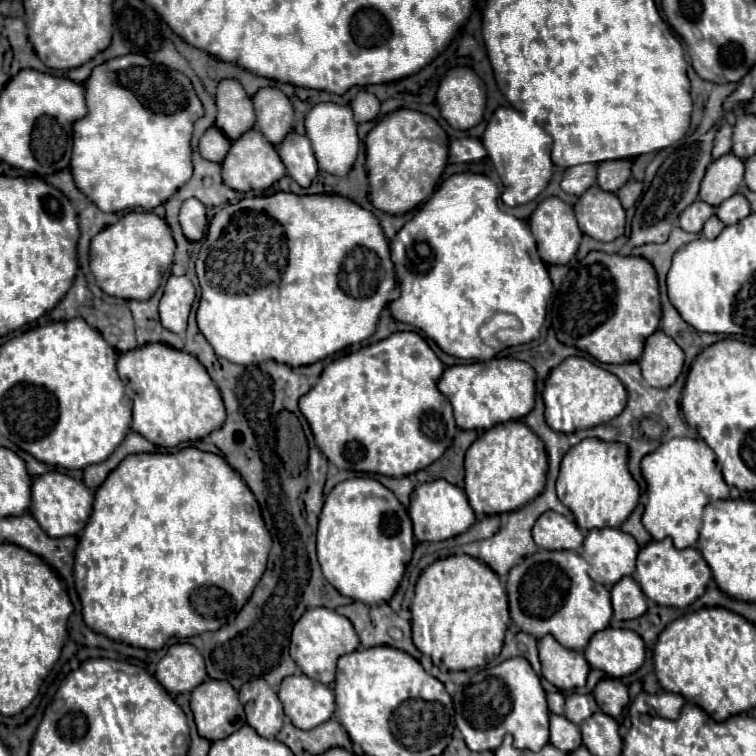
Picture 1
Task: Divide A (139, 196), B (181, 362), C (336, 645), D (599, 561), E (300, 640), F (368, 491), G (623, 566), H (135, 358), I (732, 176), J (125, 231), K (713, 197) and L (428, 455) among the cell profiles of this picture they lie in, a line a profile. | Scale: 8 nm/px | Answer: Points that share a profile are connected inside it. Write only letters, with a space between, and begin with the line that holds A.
A
B H
C E
D G
F
I K
J
L

